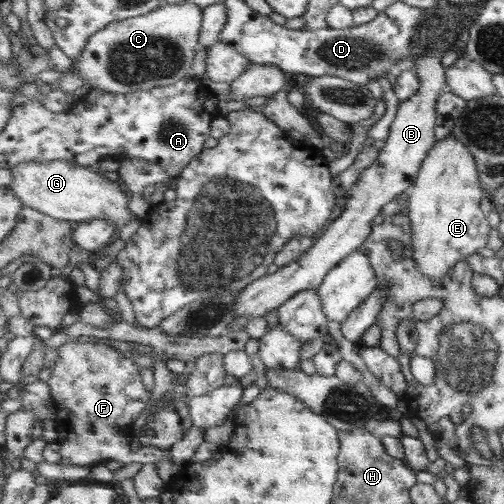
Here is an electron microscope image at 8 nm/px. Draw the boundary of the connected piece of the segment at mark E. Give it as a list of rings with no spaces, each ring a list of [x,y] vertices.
[[[451,135],[435,143],[409,193],[407,213],[411,219],[414,259],[425,276],[439,281],[463,258],[487,246],[492,227],[481,210],[481,200],[488,194],[481,186],[476,160],[457,137]]]

